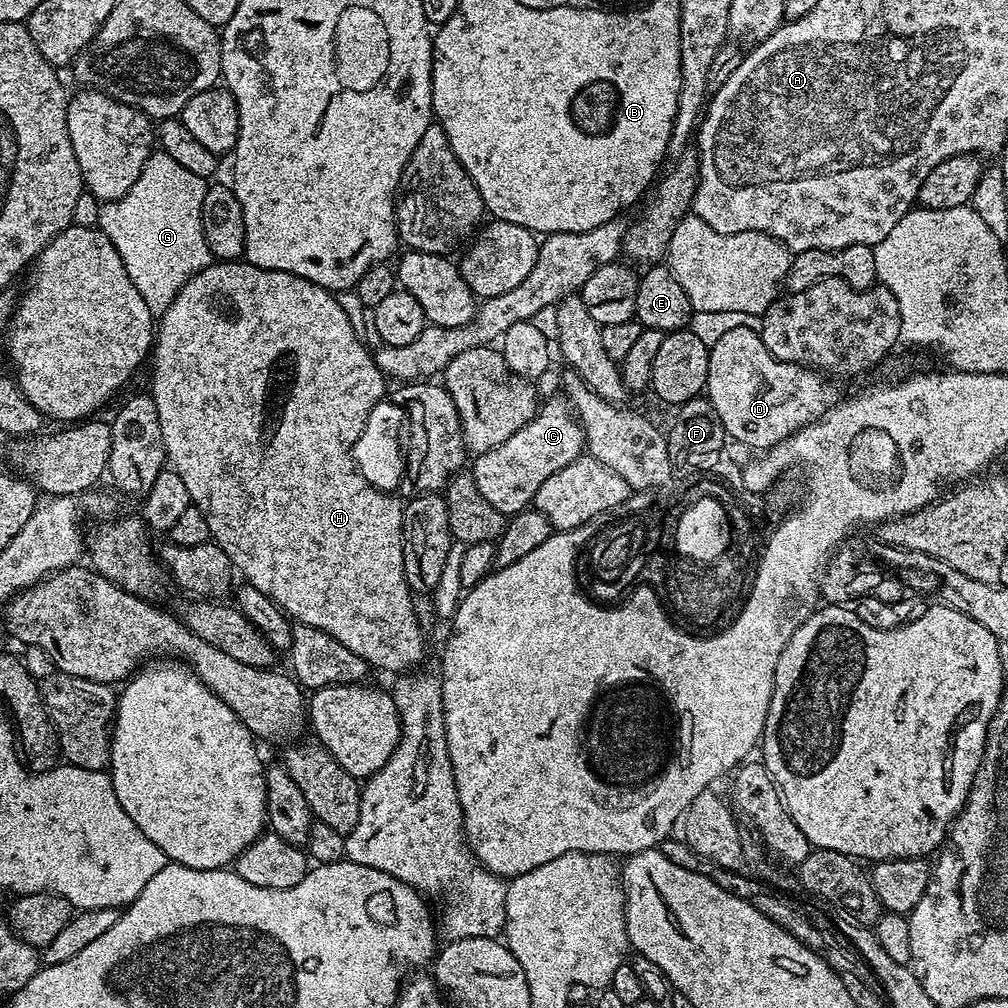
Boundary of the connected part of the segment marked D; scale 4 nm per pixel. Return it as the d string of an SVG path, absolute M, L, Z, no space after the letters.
M734 328L722 335L708 349L710 354L710 370L708 371L708 386L706 399L718 410L718 418L722 422L725 433L744 444L749 444L756 450L773 448L787 436L793 436L799 428L804 428L811 420L816 420L823 412L828 411L837 403L836 388L831 379L825 378L815 368L804 367L801 364L791 364L780 361L772 356L759 331L746 328Z

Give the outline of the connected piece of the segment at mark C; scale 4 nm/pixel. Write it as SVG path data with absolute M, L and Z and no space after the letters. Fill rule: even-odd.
M557 394L557 396L550 397L545 404L543 401L537 407L536 417L526 426L522 426L522 430L510 434L510 438L506 438L506 442L502 442L502 446L494 446L494 450L479 453L473 459L476 461L473 462L472 468L470 464L470 474L478 486L478 494L482 494L482 498L486 498L486 502L490 502L490 506L494 506L494 510L498 510L505 518L511 518L514 513L523 512L535 501L538 486L542 486L542 482L546 482L546 478L550 478L550 474L558 474L558 470L562 470L562 466L570 466L570 462L577 460L584 451L584 432L576 413L565 397Z

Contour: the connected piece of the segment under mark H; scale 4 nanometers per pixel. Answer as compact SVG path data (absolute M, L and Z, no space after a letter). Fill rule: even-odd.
M243 259L225 260L223 262L209 264L207 268L204 268L198 274L194 274L185 282L182 290L178 290L174 302L170 302L170 306L158 317L158 323L154 328L154 343L150 353L150 365L152 364L152 388L150 388L150 395L154 398L154 406L158 406L158 426L162 426L162 442L164 443L167 467L171 471L176 472L178 478L182 478L182 483L185 484L186 490L190 490L192 507L202 510L206 514L206 523L210 526L212 540L226 554L226 558L231 562L233 569L239 575L241 572L244 575L243 579L247 583L258 586L258 590L262 590L262 594L270 597L293 621L309 624L326 634L330 634L334 638L338 638L338 642L342 642L342 646L346 646L346 650L354 650L354 654L358 654L358 658L365 660L373 669L381 668L384 672L392 672L391 674L403 674L415 669L419 665L416 663L424 656L425 636L416 617L414 593L408 587L406 574L404 573L404 504L401 501L396 501L394 498L396 496L391 491L384 491L371 485L356 468L352 456L352 448L355 446L356 439L362 434L362 428L366 425L371 408L376 403L385 399L386 392L384 392L384 384L386 385L386 377L381 372L380 367L376 365L375 355L373 355L370 348L358 335L358 328L354 323L353 317L351 320L348 317L347 310L336 300L339 299L333 293L329 292L328 289L318 286L306 278L295 276L282 270L262 270L258 266L245 262Z

